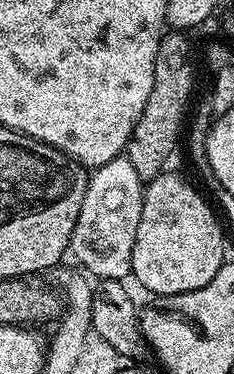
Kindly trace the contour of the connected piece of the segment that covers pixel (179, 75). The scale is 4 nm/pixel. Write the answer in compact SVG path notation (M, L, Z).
M166 33L162 35L159 53L155 53L155 85L151 85L151 97L147 97L147 105L143 105L143 113L129 138L127 158L131 161L131 165L135 165L135 173L139 173L143 181L153 179L168 168L165 166L168 165L169 158L172 157L173 150L177 147L177 142L180 139L182 142L183 128L190 114L189 94L193 91L193 51L189 48L188 41L181 35L184 34Z

